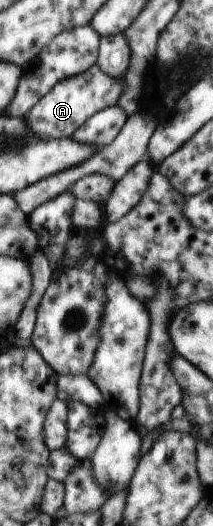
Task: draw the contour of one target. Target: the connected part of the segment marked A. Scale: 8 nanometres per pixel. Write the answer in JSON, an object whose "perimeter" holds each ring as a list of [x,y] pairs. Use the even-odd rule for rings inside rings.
{"perimeter":[[[97,64],[77,76],[58,82],[41,100],[29,116],[24,116],[29,130],[39,138],[67,138],[90,117],[100,110],[119,104],[125,88],[125,74],[121,78],[111,78]]]}

